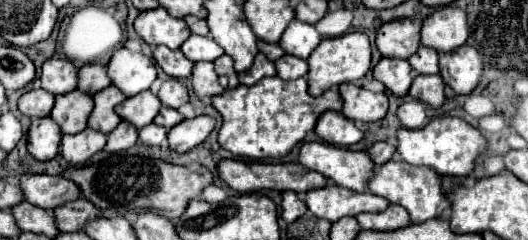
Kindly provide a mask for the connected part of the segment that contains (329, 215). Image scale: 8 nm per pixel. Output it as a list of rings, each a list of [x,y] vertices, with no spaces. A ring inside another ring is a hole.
[[[336,184],[306,192],[304,202],[316,218],[324,218],[328,222],[336,222],[344,216],[358,216],[362,212],[382,212],[390,204],[382,196],[370,192],[350,192],[348,188],[338,188]]]

